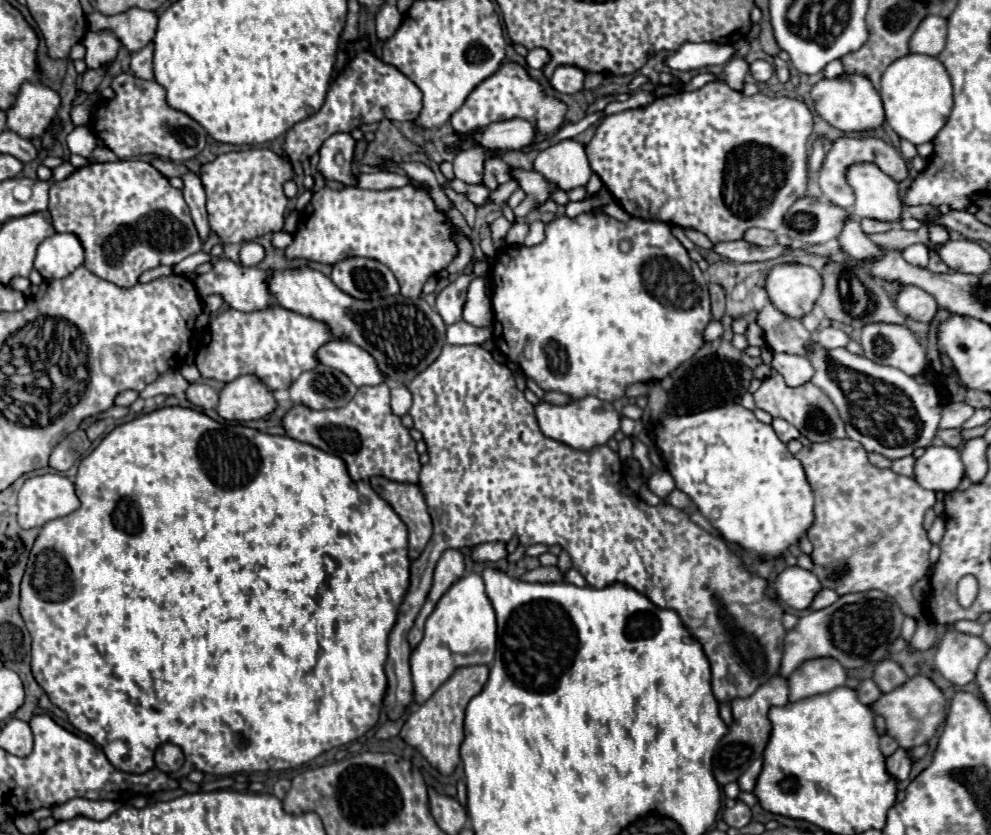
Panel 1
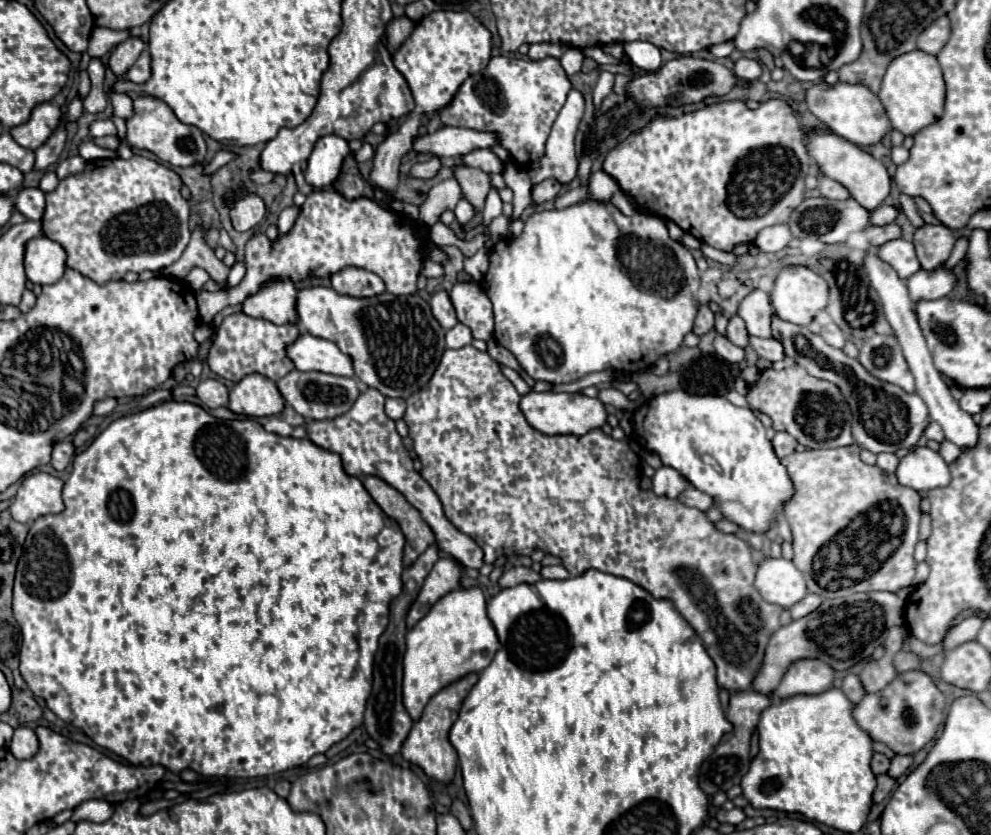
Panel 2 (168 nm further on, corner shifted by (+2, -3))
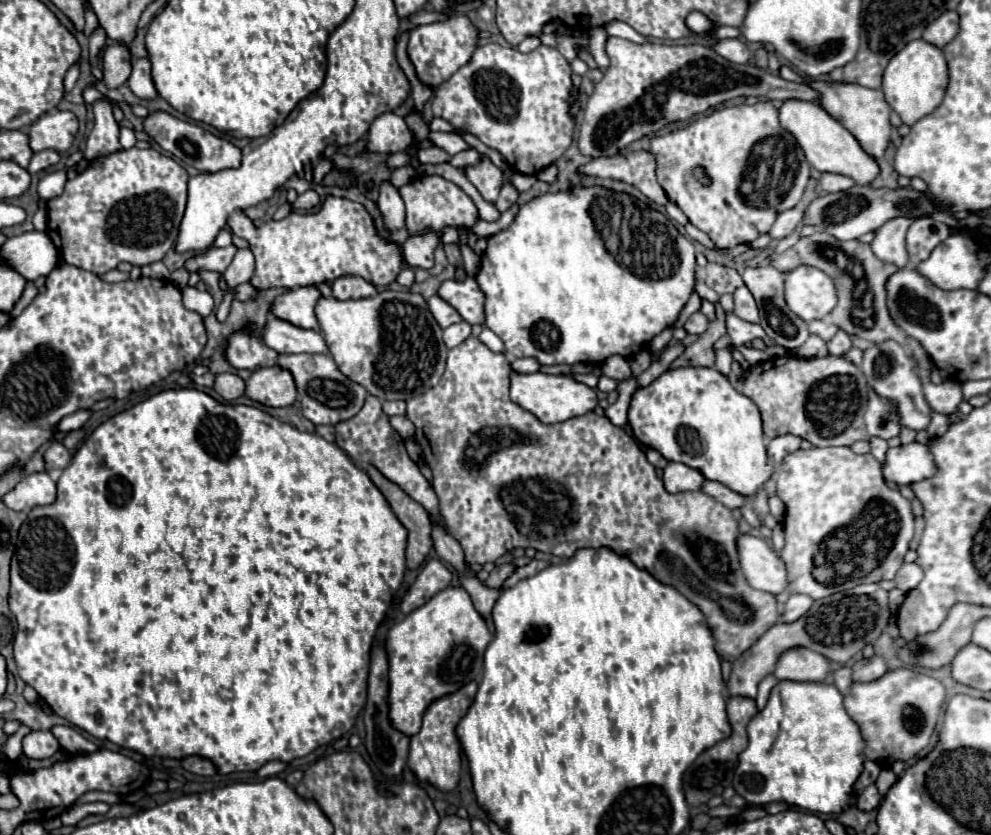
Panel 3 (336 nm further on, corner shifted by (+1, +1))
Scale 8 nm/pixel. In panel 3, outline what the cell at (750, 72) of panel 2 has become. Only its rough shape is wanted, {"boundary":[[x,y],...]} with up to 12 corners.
{"boundary":[[739,39],[719,41],[715,49],[731,63],[749,63],[751,53]]}

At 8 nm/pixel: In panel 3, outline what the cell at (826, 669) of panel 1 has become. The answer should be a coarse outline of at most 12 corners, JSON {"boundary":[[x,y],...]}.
{"boundary":[[805,647],[779,657],[779,681],[825,681],[829,661]]}

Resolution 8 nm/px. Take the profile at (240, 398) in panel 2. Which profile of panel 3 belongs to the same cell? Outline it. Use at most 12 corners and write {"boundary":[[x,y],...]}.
{"boundary":[[261,367],[245,381],[245,395],[267,407],[293,405],[289,371]]}

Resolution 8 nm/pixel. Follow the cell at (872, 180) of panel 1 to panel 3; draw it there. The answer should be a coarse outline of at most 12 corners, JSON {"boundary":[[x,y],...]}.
{"boundary":[[789,99],[779,121],[817,171],[871,185],[881,171],[821,105]]}

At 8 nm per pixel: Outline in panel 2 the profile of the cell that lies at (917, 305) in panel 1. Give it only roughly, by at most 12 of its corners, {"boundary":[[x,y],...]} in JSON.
{"boundary":[[944,265],[910,277],[910,299],[942,299],[958,277]]}

